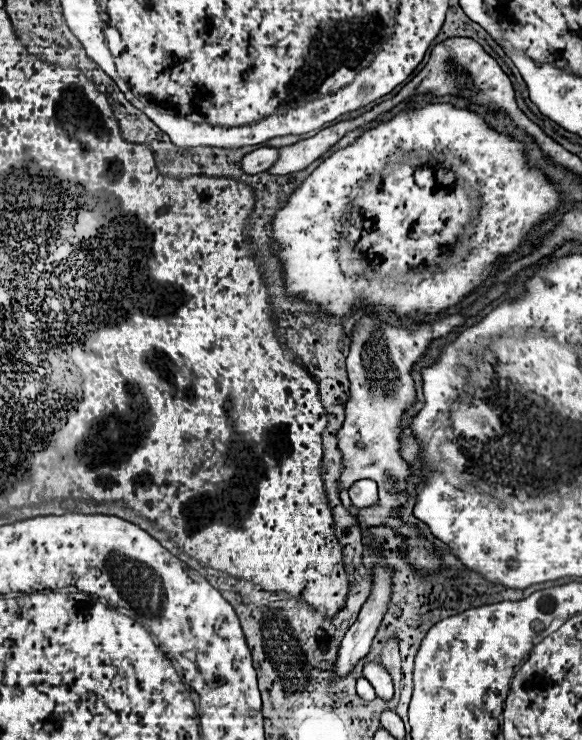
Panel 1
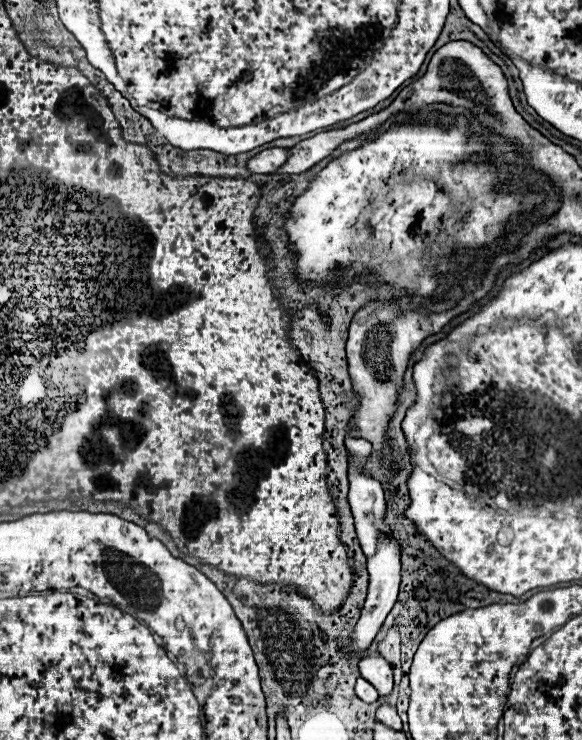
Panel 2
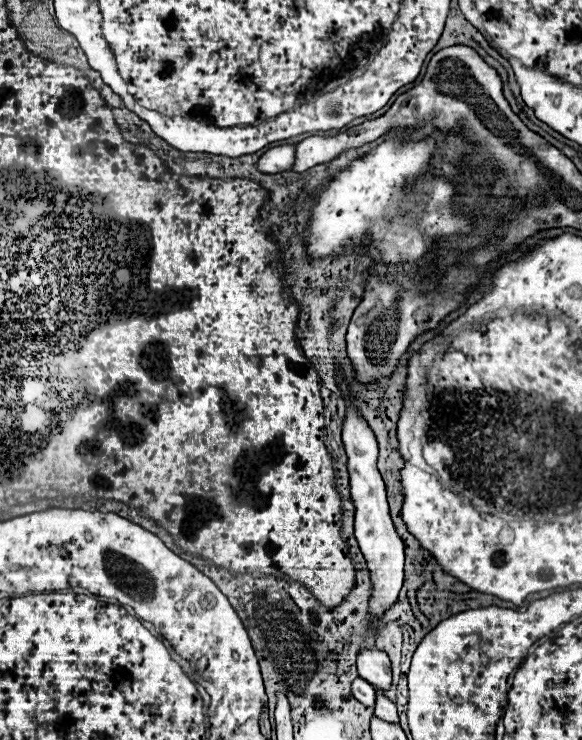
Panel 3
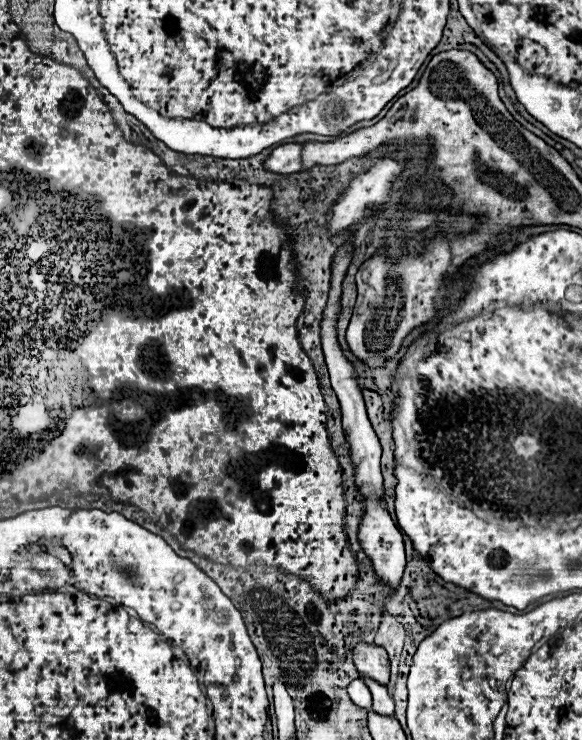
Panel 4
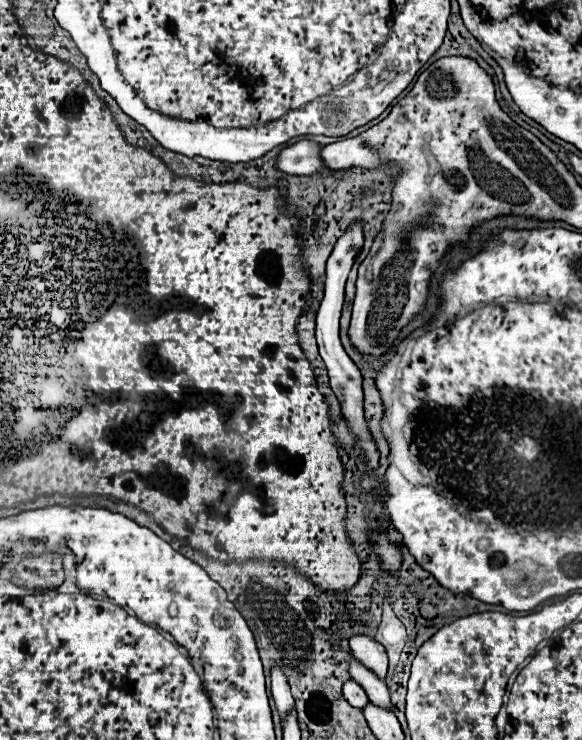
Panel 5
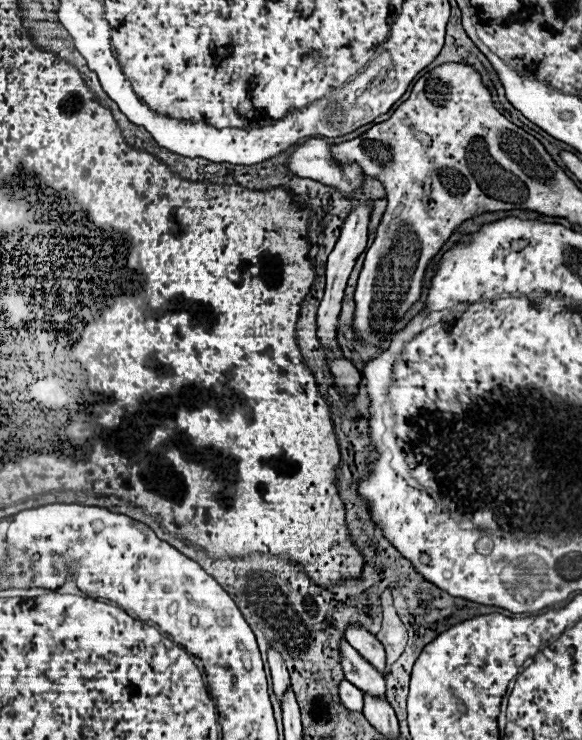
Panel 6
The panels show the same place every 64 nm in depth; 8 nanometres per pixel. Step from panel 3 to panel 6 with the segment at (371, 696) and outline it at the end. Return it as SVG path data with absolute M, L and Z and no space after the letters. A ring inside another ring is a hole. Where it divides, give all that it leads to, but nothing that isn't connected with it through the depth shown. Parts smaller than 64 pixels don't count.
M342 680L338 690L340 690L340 700L348 710L356 710L356 712L362 710L362 704L364 704L364 692L362 690L358 690L348 680Z

